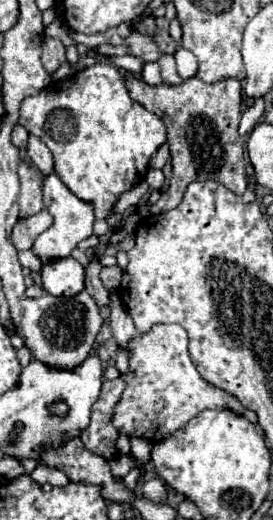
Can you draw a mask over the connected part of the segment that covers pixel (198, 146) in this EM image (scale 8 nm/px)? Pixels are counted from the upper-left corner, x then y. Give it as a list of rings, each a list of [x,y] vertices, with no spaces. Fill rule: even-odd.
[[[198,77],[186,79],[182,85],[160,85],[148,87],[142,79],[126,79],[130,97],[144,105],[150,113],[156,113],[164,119],[168,131],[168,145],[172,155],[172,179],[166,193],[152,203],[140,203],[138,215],[162,215],[174,209],[186,187],[192,181],[218,181],[228,187],[232,193],[242,195],[246,191],[246,173],[244,173],[244,145],[238,133],[242,119],[242,85],[236,79],[224,79],[218,83],[204,83]]]

